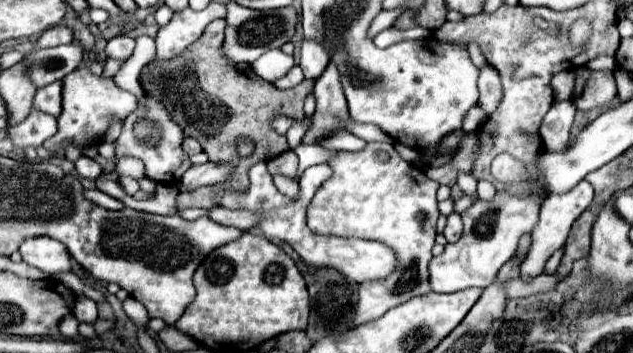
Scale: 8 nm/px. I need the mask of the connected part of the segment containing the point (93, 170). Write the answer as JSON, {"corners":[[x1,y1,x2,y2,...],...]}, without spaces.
{"corners":[[79,157,79,159,75,161,75,169,79,171,81,177,87,177,87,179,97,179,97,177,101,175,99,163,95,163,95,161,89,159,89,157]]}

